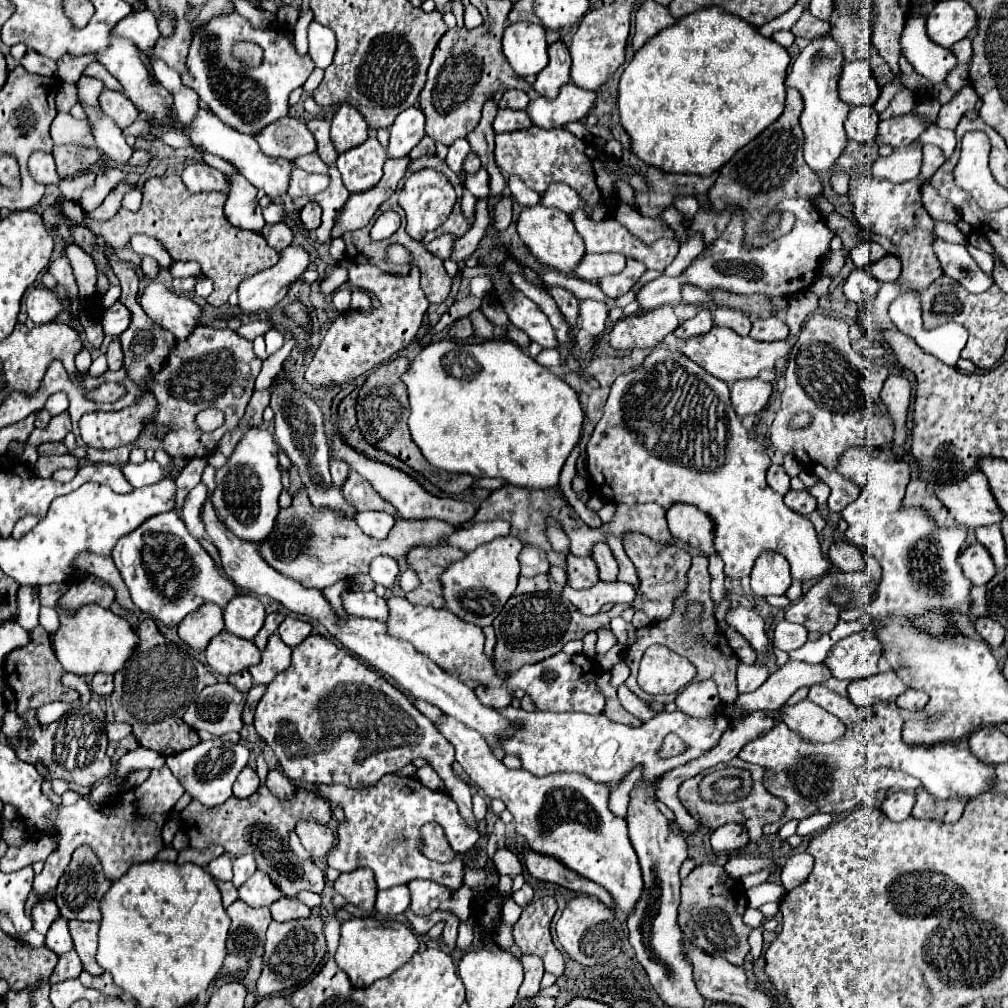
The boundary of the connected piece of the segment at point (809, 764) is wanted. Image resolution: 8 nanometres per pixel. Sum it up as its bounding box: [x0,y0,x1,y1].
[738,685,996,835]

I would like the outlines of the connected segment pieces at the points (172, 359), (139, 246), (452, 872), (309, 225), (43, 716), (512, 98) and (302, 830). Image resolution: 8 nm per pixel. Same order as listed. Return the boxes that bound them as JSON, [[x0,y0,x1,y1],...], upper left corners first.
[[134,327,262,457],[130,235,172,269],[314,773,480,889],[300,201,322,231],[36,702,72,725],[500,89,530,109],[296,821,334,861]]

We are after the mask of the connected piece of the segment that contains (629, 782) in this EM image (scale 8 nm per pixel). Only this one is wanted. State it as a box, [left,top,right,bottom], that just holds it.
[608,766,643,817]

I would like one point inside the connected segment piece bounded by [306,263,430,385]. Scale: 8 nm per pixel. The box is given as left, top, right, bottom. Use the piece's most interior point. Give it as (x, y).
(356, 342)

